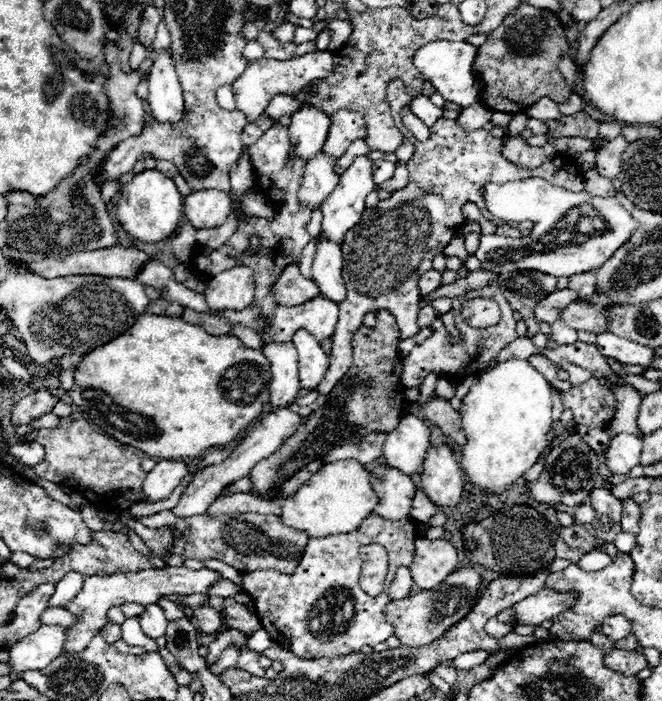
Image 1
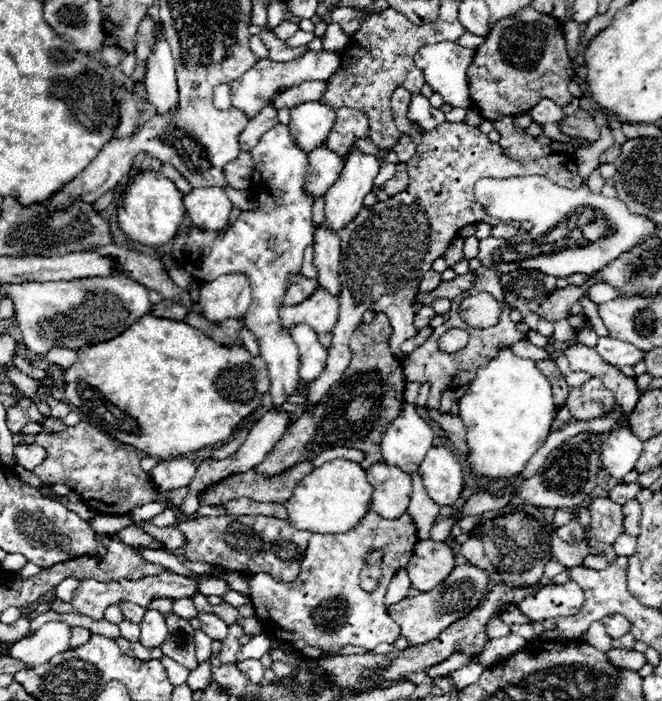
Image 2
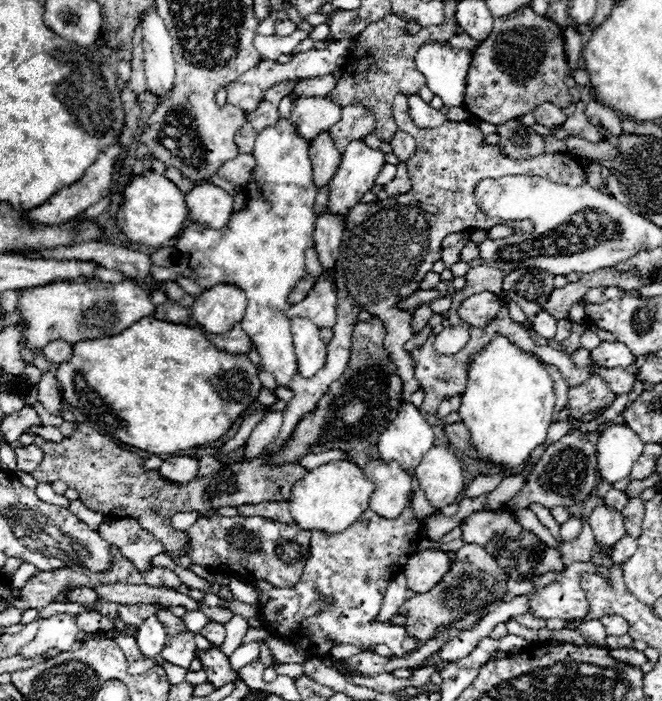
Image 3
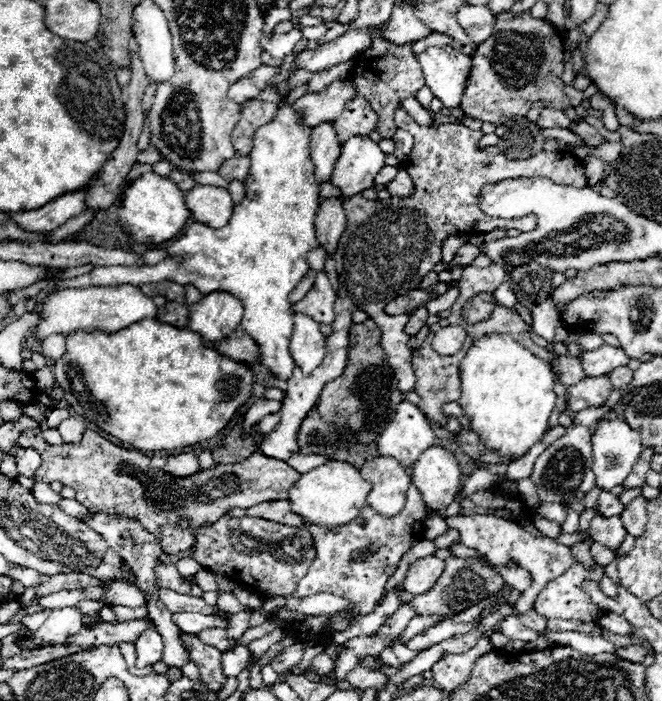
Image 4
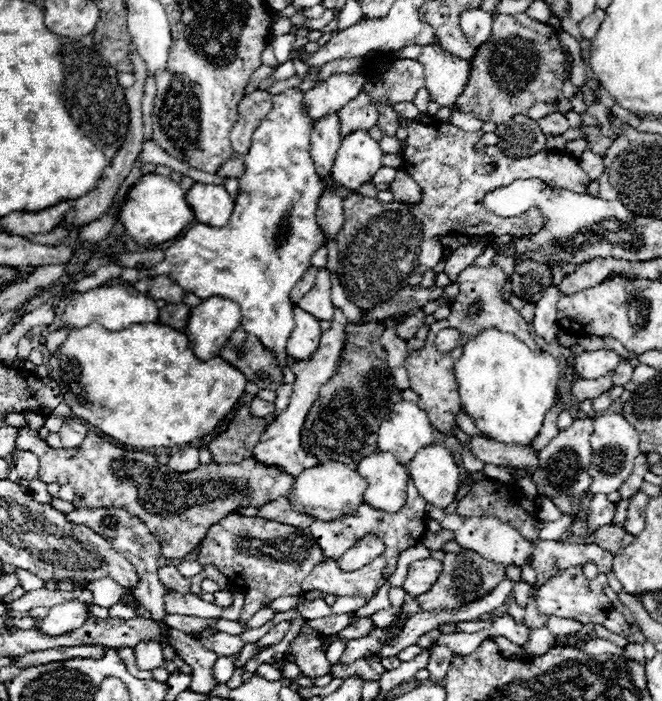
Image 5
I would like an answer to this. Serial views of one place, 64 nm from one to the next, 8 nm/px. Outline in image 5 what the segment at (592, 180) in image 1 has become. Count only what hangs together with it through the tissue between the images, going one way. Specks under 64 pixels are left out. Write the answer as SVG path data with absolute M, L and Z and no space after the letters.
M586 150L586 152L582 152L582 156L578 158L578 164L582 166L582 170L588 174L588 178L590 180L598 180L600 176L602 176L602 172L604 172L604 162L602 162L602 158L600 156L596 156L594 152L590 152L590 150Z

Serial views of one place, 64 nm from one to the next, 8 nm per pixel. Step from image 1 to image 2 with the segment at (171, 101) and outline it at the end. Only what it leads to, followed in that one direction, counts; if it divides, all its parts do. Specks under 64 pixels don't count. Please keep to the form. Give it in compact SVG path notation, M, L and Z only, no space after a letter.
M162 38L154 44L154 52L148 56L148 70L144 76L148 102L156 114L168 114L178 106L178 82L174 70L174 58L170 54L168 40Z

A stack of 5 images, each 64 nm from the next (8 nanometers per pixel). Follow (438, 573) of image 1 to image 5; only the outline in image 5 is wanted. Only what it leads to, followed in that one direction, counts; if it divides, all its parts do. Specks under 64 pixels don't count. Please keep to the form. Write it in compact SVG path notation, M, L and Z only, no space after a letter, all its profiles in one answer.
M426 558L426 560L412 562L408 568L408 576L404 580L404 590L416 598L432 588L432 584L438 580L440 572L442 572L440 560Z

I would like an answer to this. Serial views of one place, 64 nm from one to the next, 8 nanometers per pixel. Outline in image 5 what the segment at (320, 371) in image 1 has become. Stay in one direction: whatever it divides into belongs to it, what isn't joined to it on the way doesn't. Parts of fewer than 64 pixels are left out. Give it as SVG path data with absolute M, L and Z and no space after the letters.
M294 306L294 330L288 338L286 350L294 360L308 360L320 344L320 324L316 318L312 318L312 314L306 314L304 310L298 310L298 306Z

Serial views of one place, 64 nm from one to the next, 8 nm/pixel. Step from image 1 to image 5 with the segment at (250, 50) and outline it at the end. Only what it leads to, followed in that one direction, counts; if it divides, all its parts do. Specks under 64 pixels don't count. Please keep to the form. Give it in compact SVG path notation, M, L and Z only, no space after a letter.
M294 32L268 38L268 46L274 50L274 56L276 56L276 60L280 64L292 58L292 54L294 54L294 42L296 42L296 34Z

